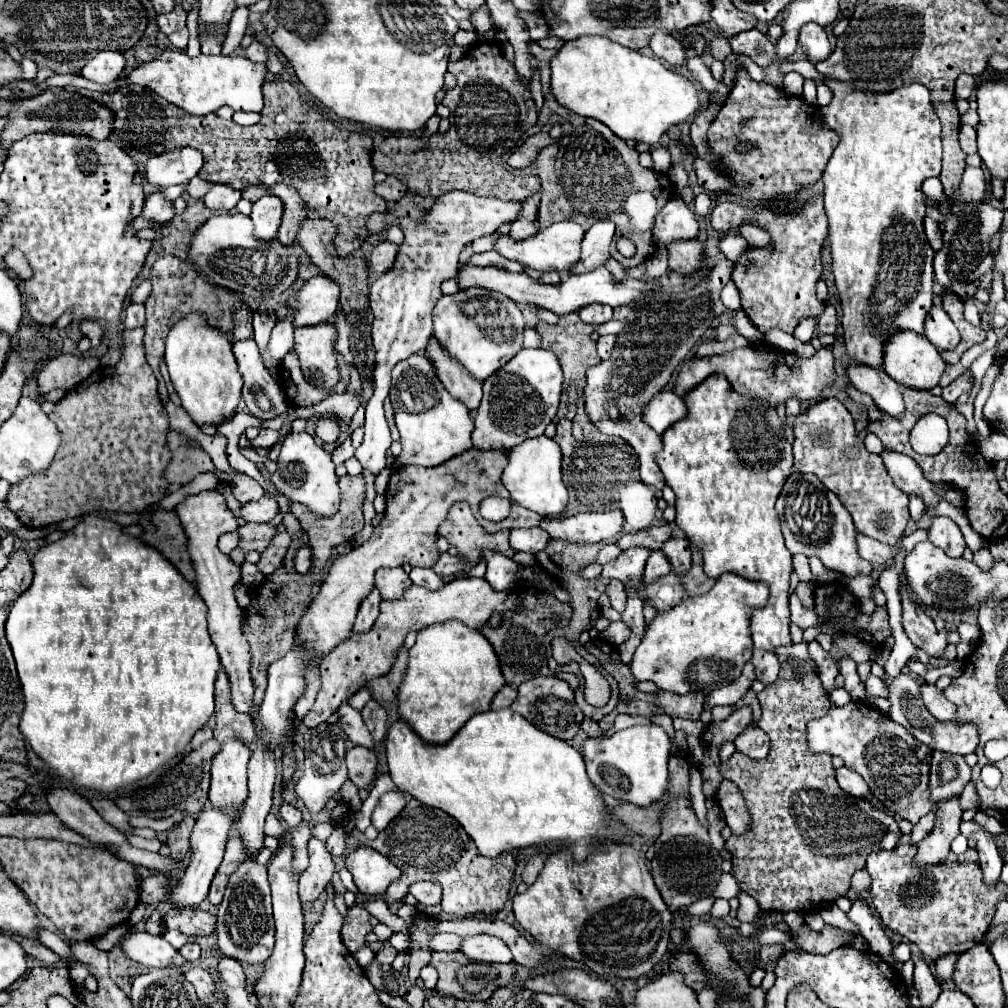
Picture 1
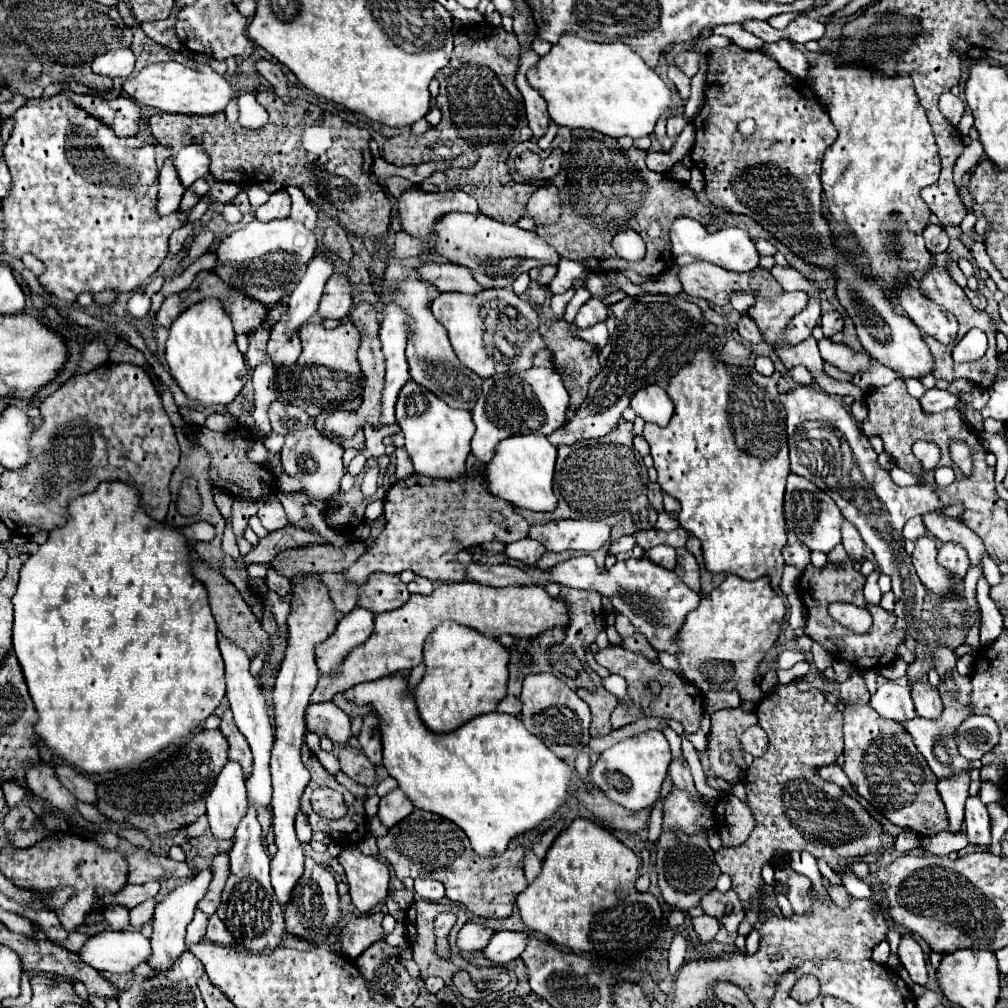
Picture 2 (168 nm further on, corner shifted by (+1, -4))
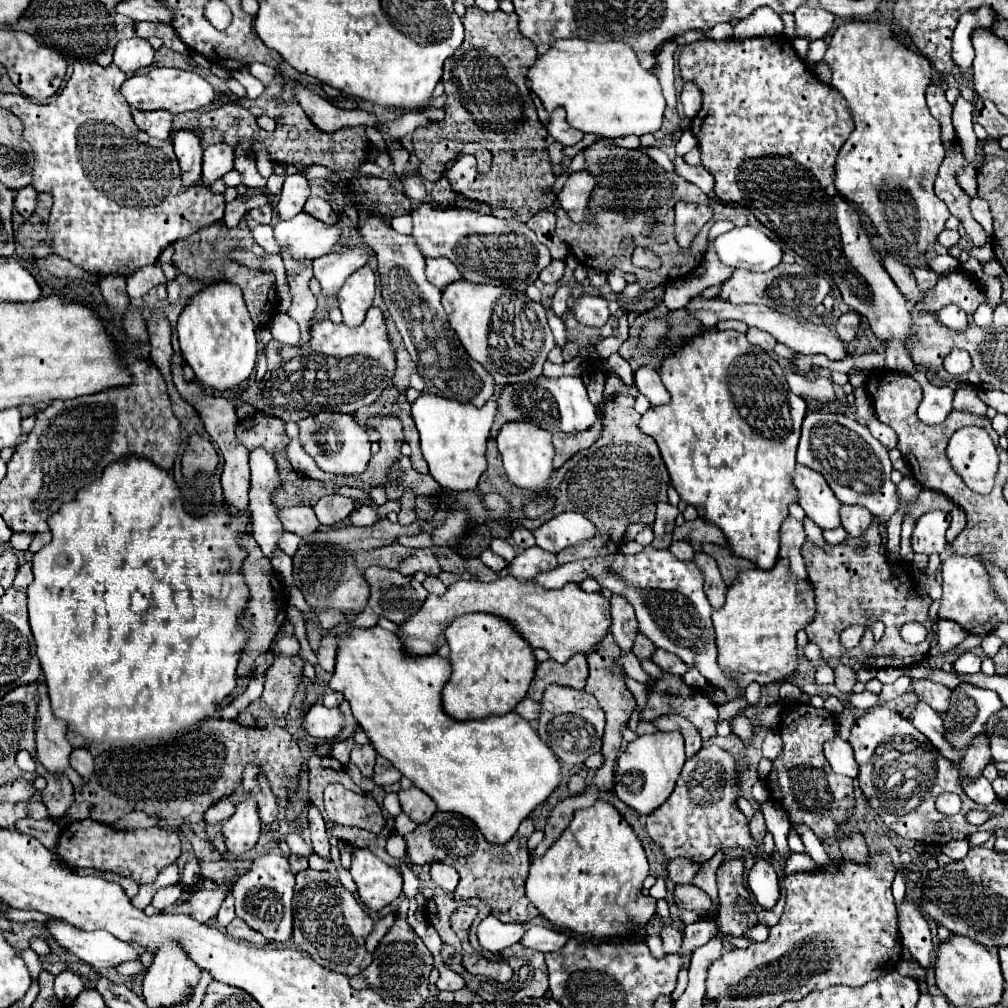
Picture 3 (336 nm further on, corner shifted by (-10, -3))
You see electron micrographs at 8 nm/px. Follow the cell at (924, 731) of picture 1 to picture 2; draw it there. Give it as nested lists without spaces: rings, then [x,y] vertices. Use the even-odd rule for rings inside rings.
[[[969,716],[957,728],[957,748],[969,760],[981,758],[999,740],[999,728],[989,716]]]

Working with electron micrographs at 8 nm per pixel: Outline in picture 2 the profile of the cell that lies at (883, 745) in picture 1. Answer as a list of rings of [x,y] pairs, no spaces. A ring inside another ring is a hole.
[[[869,704],[845,706],[843,738],[843,770],[859,796],[875,806],[887,820],[905,830],[913,830],[921,836],[933,836],[947,830],[947,814],[937,792],[937,778],[901,724],[877,716]]]

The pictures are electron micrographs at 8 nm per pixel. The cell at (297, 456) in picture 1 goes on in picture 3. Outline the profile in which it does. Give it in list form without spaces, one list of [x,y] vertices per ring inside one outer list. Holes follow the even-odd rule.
[[[318,413],[316,417],[306,417],[298,421],[300,425],[300,439],[306,453],[316,461],[322,471],[332,475],[348,475],[348,473],[362,473],[370,463],[370,439],[366,425],[360,425],[354,415],[346,413]]]

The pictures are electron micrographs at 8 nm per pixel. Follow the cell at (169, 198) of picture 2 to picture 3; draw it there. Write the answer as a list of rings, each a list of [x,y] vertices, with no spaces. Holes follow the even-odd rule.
[[[180,129],[172,137],[176,157],[182,167],[182,177],[186,185],[194,185],[202,175],[202,145],[200,137],[190,129]]]

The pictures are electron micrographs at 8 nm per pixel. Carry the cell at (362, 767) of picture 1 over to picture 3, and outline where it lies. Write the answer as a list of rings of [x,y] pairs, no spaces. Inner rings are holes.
[[[370,743],[366,745],[354,745],[354,749],[350,751],[350,761],[362,771],[362,775],[372,777],[372,769],[374,769],[374,761],[376,761],[376,751]]]

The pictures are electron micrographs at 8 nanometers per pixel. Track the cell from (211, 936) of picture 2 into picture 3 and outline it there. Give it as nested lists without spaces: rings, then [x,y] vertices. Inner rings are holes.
[[[234,919],[234,921],[226,927],[226,931],[228,931],[232,937],[246,939],[246,941],[250,941],[250,943],[258,943],[258,945],[270,943],[264,935],[260,935],[260,933],[258,933],[258,931],[254,931],[254,929],[250,929],[242,919]]]

